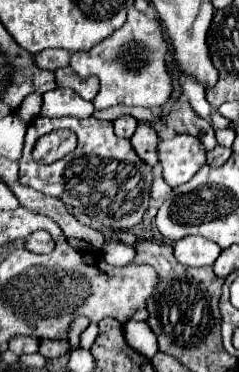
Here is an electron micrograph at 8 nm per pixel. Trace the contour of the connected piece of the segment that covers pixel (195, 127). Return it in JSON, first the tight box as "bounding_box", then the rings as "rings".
{"bounding_box":[167,103,217,151],"rings":[[[181,103],[167,115],[167,127],[173,129],[175,133],[187,133],[197,137],[207,151],[211,151],[217,141],[215,141],[215,131],[211,123],[203,117],[199,117],[189,103]]]}

